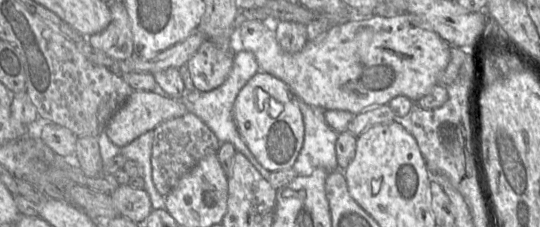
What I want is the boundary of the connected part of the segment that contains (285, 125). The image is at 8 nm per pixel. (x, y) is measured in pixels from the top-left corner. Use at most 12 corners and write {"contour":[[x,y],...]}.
{"contour":[[258,71],[233,106],[268,171],[291,169],[304,142],[299,99]]}

